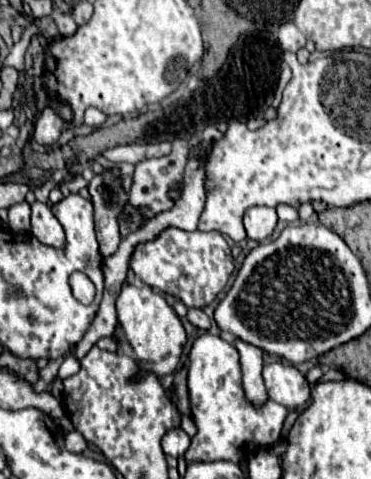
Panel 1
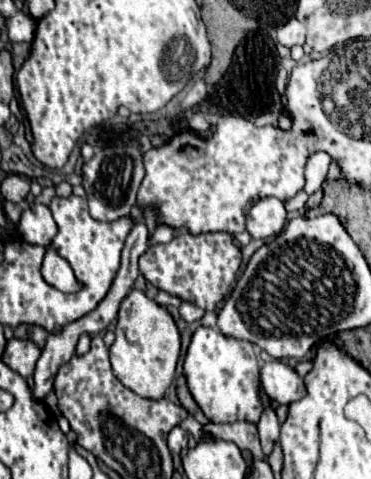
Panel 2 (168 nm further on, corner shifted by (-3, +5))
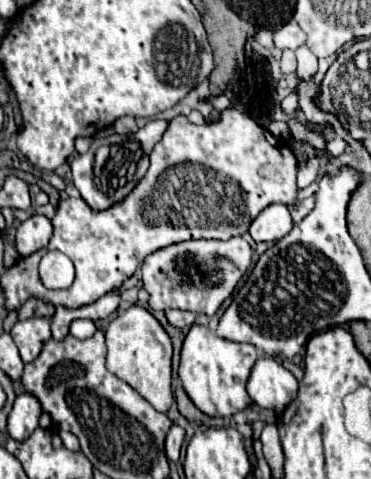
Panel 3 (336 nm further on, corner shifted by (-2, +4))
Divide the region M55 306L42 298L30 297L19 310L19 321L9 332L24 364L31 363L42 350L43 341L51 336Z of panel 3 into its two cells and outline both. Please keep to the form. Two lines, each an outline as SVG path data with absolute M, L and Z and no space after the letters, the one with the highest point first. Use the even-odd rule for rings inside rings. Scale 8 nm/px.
M34 296L21 305L18 318L23 320L23 318L34 317L35 314L51 316L54 312L55 306L52 306L52 303L47 303L42 298Z
M35 314L34 317L16 321L9 334L24 364L31 363L38 356L42 350L43 341L51 336L51 324L53 324L52 315Z

